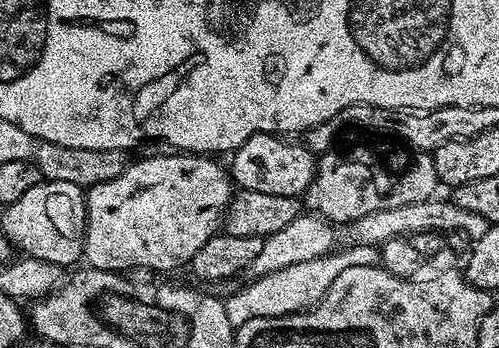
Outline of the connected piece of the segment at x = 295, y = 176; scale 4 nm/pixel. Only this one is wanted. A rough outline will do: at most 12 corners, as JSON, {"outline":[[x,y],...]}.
{"outline":[[275,134],[231,151],[241,190],[299,199],[318,158]]}

